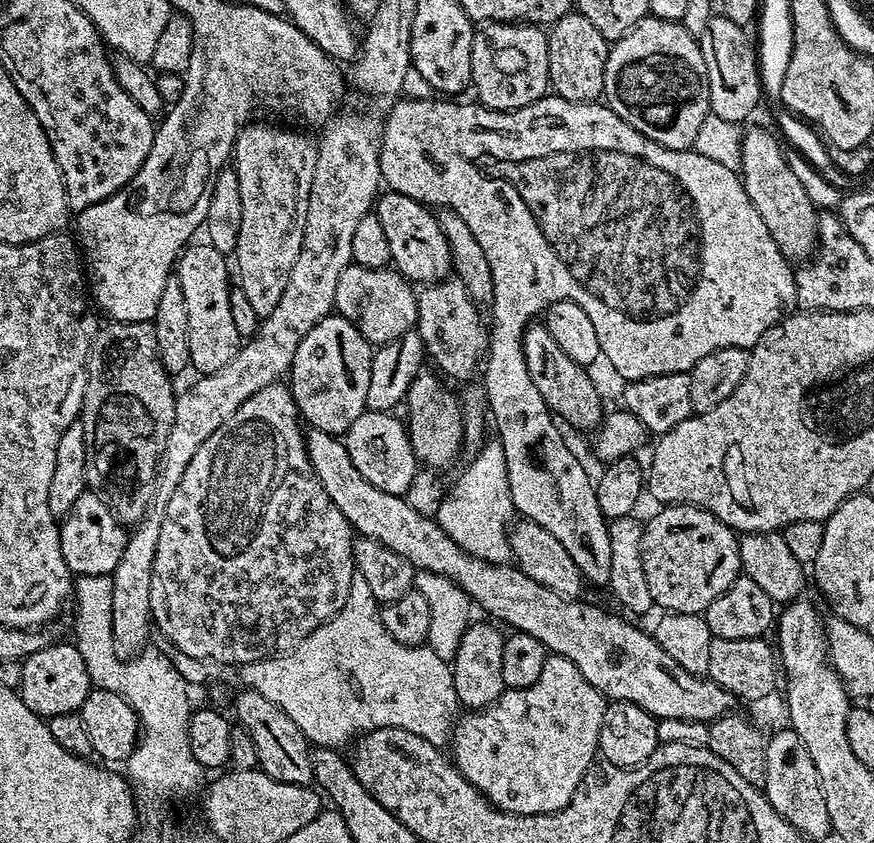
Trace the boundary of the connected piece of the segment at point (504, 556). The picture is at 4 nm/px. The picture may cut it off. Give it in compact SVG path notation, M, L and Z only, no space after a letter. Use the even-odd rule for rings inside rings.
M499 442L485 443L479 451L482 458L474 462L474 470L470 470L466 478L458 478L453 488L443 493L434 519L464 552L486 563L508 564L513 559L510 521L514 509L508 485L506 454Z

